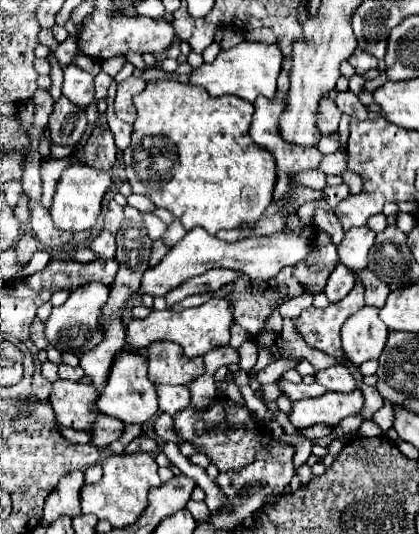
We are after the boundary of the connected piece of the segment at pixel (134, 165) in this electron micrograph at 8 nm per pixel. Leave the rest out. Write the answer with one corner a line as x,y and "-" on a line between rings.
156,80
156,82
148,82
146,88
142,90
142,94
134,96
134,104
136,104
136,110
138,110
138,118
134,122
132,142
124,150
126,178
132,184
132,192
140,192
140,194
148,196
158,208
170,210
176,218
182,220
186,230
192,230
194,226
202,226
208,234
216,234
218,230
238,228
242,222
258,222
260,220
260,216
264,214
264,210
272,202
272,192
274,192
274,184
276,184
276,160
268,150
260,148
248,134
248,128
250,128
250,122
252,122
252,116
254,116
254,105
252,103
232,95
213,98
206,90
202,90
202,86
182,84
178,80

